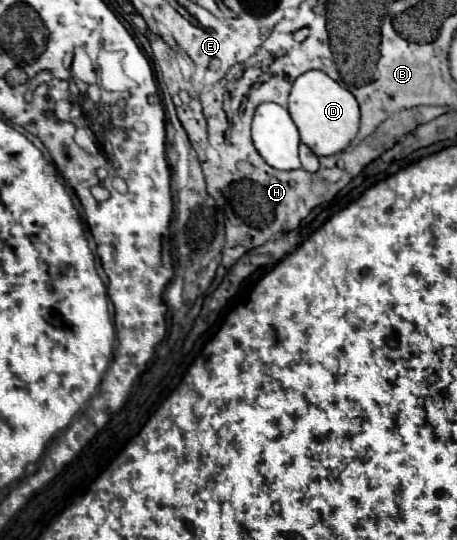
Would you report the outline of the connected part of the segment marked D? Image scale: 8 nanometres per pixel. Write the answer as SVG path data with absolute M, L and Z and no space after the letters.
M308 70L292 84L288 112L300 132L300 140L316 152L316 156L330 156L342 152L358 132L360 108L352 92L340 86L322 70Z

